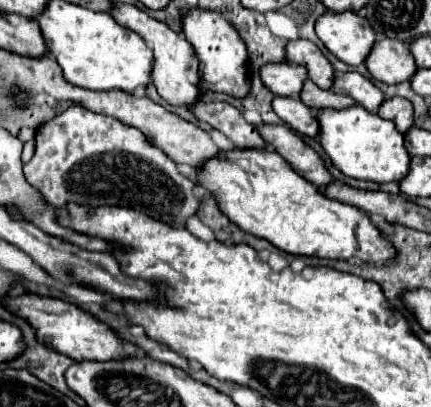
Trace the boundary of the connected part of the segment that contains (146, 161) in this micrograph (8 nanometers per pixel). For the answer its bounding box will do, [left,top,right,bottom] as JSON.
[23,104,199,224]

